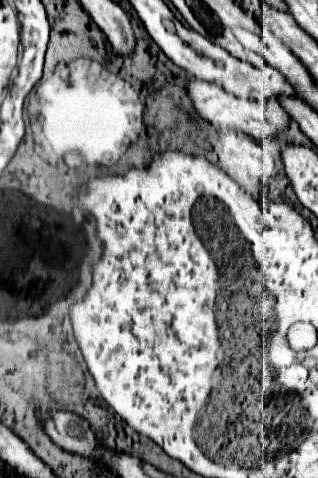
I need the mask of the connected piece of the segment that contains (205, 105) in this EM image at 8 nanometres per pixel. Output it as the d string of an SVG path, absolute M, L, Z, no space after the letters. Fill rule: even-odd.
M193 76L189 78L187 86L189 86L189 96L191 96L197 112L201 114L201 118L209 120L211 124L223 124L223 126L233 128L241 134L253 136L259 142L275 140L281 132L285 132L289 128L291 116L277 100L269 100L269 102L241 100L241 98L235 98L233 94L225 94L225 90L221 90L219 86L205 82L205 80L199 80L199 78L193 78Z

